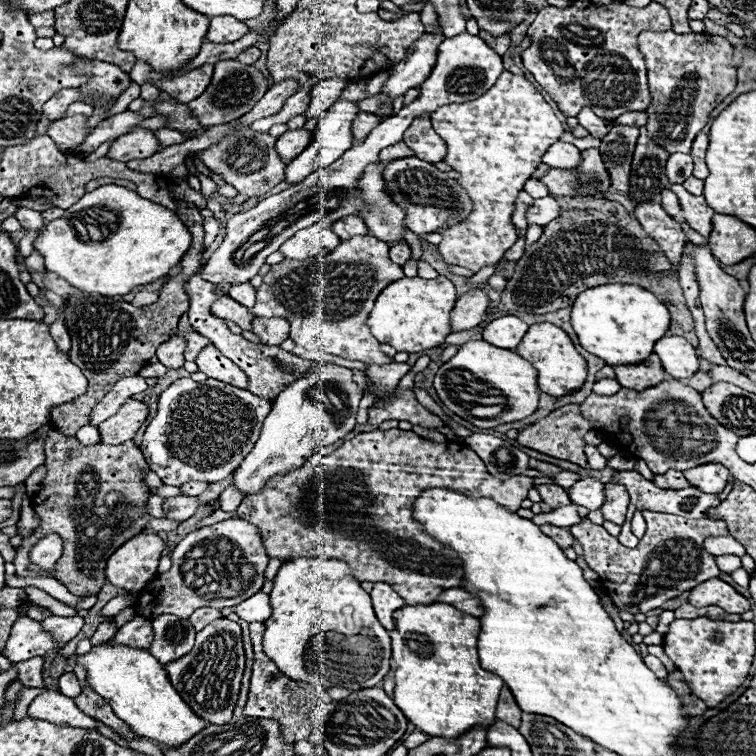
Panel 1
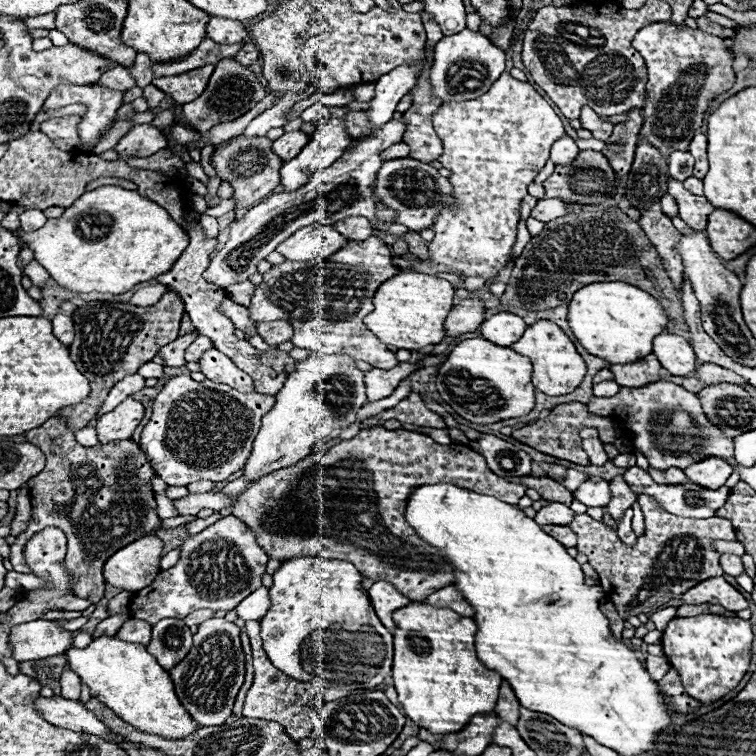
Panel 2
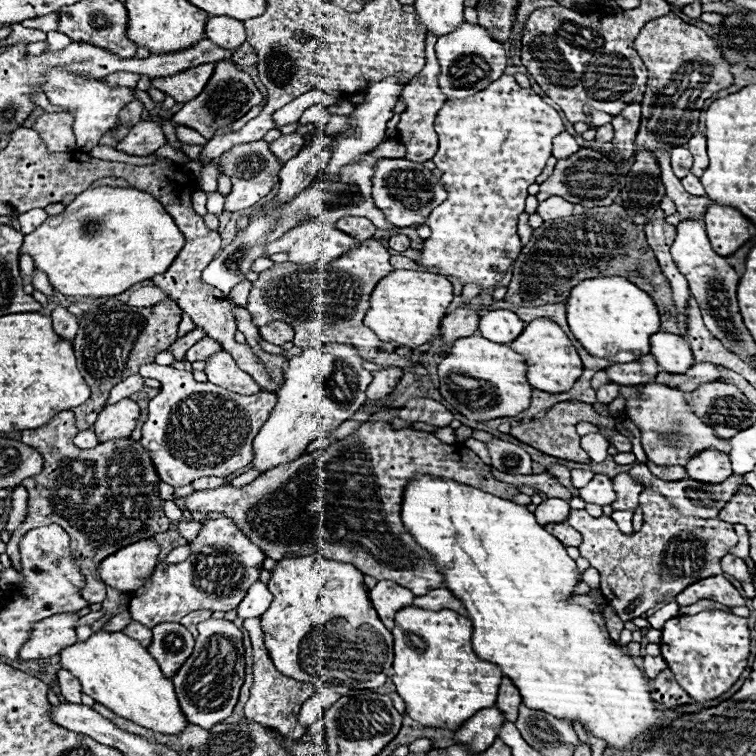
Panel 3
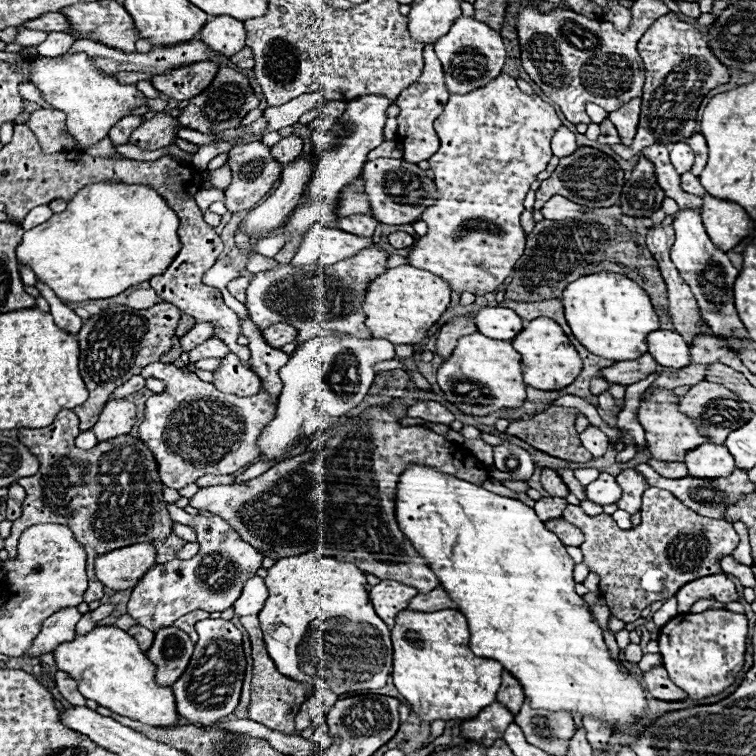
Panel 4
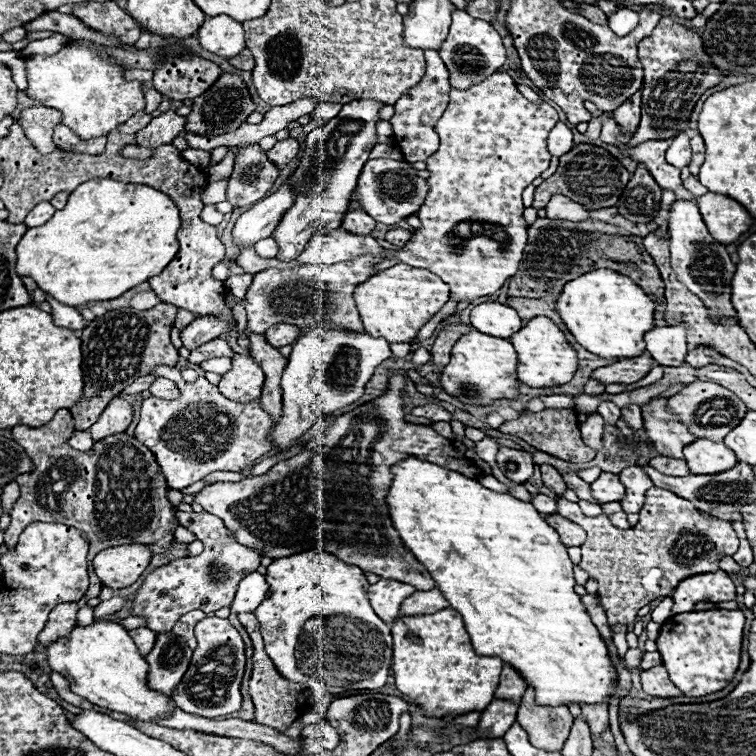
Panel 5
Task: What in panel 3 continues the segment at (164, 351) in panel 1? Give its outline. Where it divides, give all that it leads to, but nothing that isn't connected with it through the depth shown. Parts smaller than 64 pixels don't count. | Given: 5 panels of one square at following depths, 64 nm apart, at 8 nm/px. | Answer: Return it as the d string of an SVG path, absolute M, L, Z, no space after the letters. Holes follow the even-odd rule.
M194 328L192 332L188 332L186 336L178 338L170 348L168 352L174 356L174 362L182 362L184 360L184 354L188 348L192 348L192 344L196 344L196 340L200 340L204 336L204 332L200 328Z

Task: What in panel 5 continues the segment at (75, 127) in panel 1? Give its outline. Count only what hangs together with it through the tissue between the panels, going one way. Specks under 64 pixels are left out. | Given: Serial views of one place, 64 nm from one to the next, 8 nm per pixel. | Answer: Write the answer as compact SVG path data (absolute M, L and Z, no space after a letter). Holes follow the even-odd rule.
M48 106L26 108L26 110L22 110L20 120L18 120L18 124L24 128L28 140L32 140L32 144L42 154L50 154L58 148L52 142L52 134L60 122L62 122L62 112L48 108Z

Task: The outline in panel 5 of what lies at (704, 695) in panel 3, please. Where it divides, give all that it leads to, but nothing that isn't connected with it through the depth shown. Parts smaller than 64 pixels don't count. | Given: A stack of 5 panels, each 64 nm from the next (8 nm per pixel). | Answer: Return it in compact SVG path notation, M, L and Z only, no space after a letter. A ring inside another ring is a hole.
M704 610L676 614L662 624L658 636L658 652L662 654L664 668L670 680L686 696L708 696L728 686L740 666L744 614L740 610Z

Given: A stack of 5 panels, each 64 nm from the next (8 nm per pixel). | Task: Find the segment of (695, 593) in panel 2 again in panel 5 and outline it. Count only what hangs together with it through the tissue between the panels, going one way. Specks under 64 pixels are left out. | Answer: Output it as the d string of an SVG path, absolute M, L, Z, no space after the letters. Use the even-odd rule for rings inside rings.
M722 570L712 574L698 574L682 580L672 594L674 598L674 614L688 612L694 608L696 602L728 602L736 598L736 588L730 576Z

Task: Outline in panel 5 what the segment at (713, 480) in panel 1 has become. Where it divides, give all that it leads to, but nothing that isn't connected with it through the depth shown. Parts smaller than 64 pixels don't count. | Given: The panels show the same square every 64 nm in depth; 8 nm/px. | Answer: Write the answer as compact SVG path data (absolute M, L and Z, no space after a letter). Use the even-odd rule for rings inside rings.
M700 438L684 448L684 458L690 474L720 474L736 464L736 456L730 448L722 442L712 442L706 438Z

